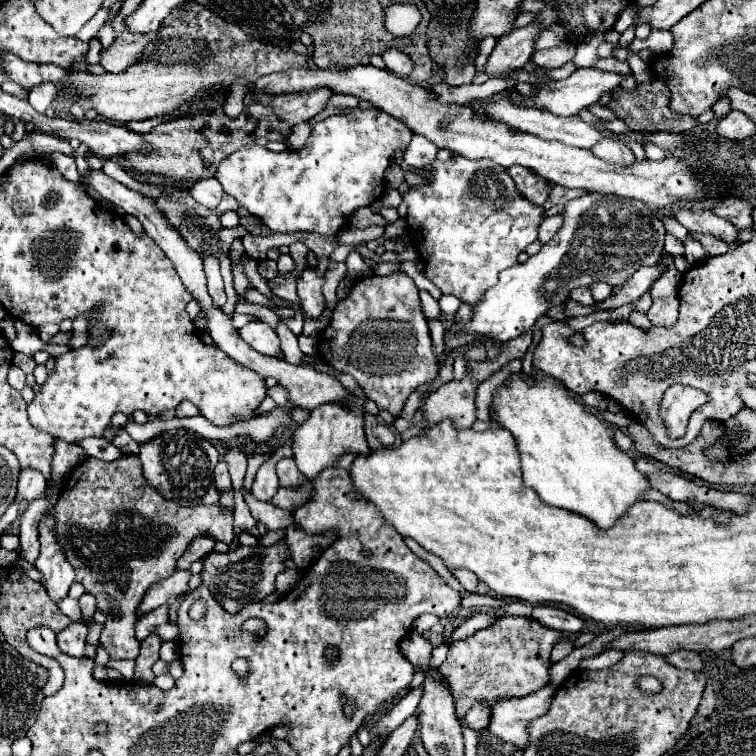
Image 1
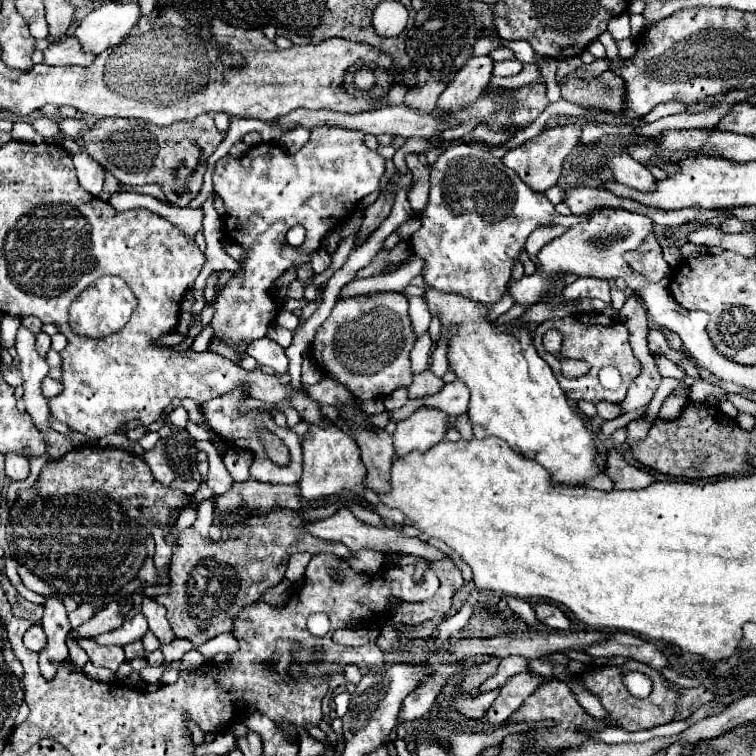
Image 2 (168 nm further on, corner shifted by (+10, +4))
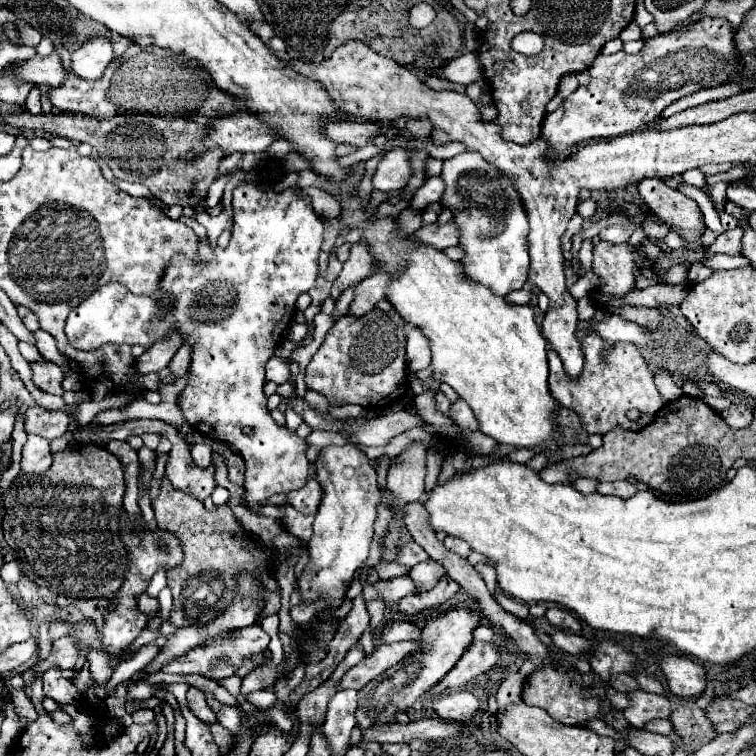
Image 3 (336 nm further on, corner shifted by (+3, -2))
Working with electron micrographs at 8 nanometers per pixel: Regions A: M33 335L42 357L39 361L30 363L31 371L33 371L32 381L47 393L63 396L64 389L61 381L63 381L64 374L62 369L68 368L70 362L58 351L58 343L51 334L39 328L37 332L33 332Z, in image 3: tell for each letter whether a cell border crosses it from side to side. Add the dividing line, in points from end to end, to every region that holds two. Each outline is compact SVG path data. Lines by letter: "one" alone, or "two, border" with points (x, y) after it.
A: two, border (42, 356), (56, 362), (63, 368)

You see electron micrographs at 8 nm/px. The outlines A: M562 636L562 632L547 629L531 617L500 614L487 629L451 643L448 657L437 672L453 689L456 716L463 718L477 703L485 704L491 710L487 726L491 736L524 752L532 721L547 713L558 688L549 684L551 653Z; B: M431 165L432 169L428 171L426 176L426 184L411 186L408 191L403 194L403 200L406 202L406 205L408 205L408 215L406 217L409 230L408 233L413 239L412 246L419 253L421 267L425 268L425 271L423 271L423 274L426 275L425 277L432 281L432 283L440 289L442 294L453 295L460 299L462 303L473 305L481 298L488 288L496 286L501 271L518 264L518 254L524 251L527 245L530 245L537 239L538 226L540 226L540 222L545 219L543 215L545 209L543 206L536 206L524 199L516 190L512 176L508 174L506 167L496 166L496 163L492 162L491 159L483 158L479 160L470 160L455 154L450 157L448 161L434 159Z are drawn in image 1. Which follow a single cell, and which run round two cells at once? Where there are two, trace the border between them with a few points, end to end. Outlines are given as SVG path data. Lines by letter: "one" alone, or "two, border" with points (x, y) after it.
A: two, border (548, 684), (522, 697), (504, 698), (490, 709)
B: one

